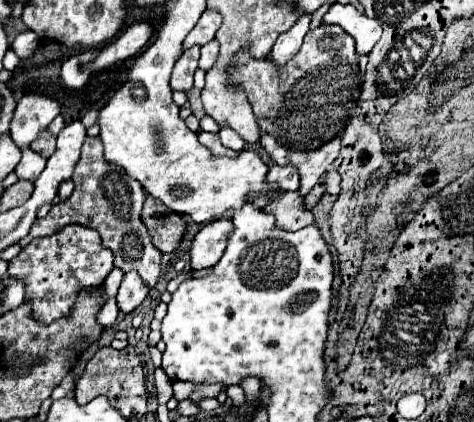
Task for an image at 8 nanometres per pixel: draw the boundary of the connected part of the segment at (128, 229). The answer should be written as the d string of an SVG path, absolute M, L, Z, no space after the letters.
M86 136L86 140L84 140L82 156L80 156L80 162L74 170L72 182L76 184L72 196L60 204L54 204L44 218L38 218L34 222L34 226L30 228L28 236L22 238L18 244L24 248L34 238L52 236L68 224L88 226L100 234L102 246L112 250L114 266L118 266L124 272L136 270L140 274L140 278L152 288L160 276L162 252L150 242L146 226L140 220L142 202L146 198L144 188L134 178L130 178L120 166L106 162L100 138L92 138L92 136Z

